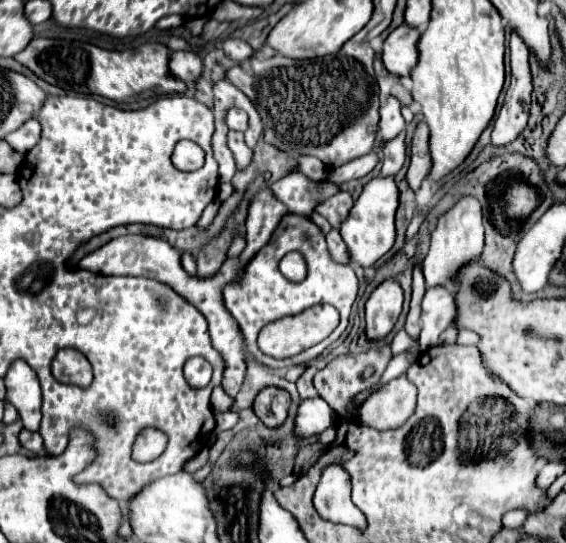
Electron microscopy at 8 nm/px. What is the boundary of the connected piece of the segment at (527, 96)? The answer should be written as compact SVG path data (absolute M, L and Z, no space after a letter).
M513 32L509 40L511 52L511 84L505 92L503 106L493 118L491 126L491 142L495 146L503 146L513 142L523 128L527 126L529 116L529 102L531 102L531 74L529 74L529 50L525 42Z

